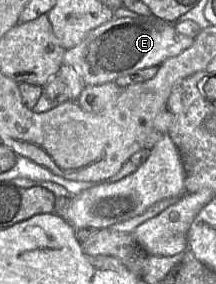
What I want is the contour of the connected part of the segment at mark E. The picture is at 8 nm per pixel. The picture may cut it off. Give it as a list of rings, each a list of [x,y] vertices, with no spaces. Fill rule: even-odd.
[[[154,16],[113,18],[105,24],[91,31],[78,45],[65,51],[63,64],[71,65],[77,69],[86,85],[100,85],[115,82],[121,76],[135,71],[160,66],[167,59],[181,54],[192,46],[194,38],[180,34],[175,23],[166,22]]]

